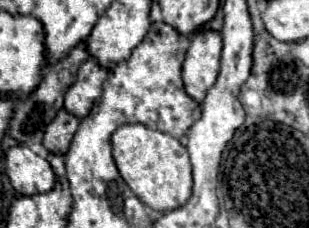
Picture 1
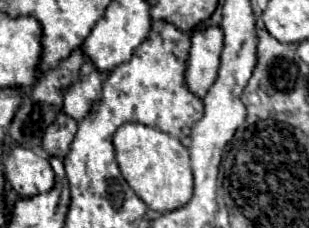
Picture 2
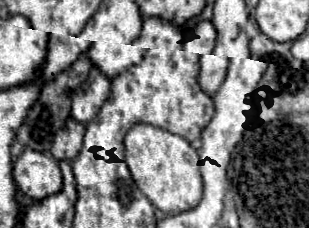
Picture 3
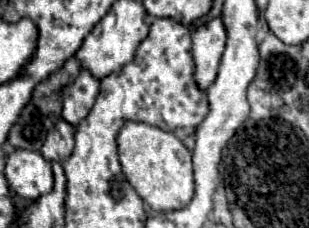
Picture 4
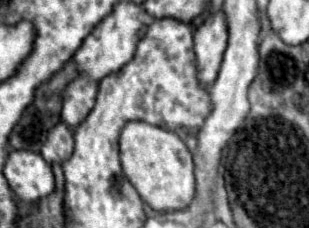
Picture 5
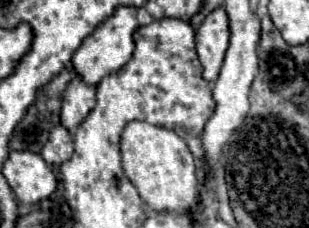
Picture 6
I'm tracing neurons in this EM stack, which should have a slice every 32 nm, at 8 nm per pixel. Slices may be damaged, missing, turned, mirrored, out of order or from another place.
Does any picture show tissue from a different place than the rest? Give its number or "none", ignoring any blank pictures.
none

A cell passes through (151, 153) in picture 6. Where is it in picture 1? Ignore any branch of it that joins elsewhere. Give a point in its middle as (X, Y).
(157, 169)

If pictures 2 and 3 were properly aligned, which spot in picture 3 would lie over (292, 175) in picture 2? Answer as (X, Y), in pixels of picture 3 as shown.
(301, 177)

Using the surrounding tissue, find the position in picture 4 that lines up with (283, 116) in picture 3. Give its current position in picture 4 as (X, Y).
(274, 114)

